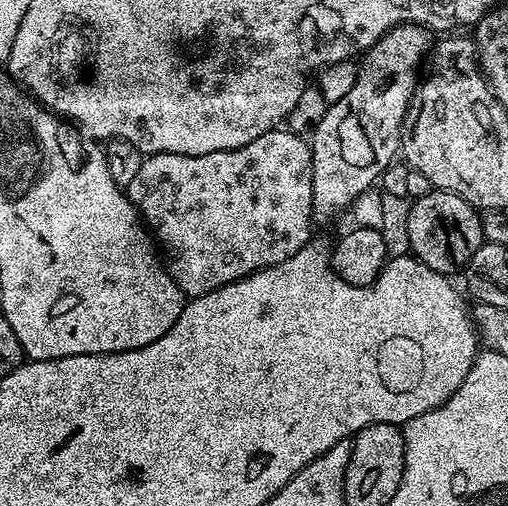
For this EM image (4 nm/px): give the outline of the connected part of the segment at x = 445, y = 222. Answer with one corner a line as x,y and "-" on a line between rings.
433,191
411,202
409,211
409,239
411,256
426,267
445,275
463,270
470,255
485,242
481,214
466,199
447,191

